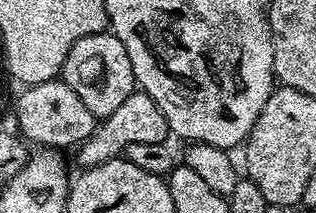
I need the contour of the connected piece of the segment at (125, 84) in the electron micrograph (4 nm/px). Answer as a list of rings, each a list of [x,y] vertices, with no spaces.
[[[107,30],[100,34],[92,34],[88,38],[80,38],[72,50],[68,50],[68,58],[64,62],[60,79],[92,110],[95,118],[112,114],[124,103],[124,98],[136,90],[132,62],[128,62],[128,50],[124,50],[124,42]]]

